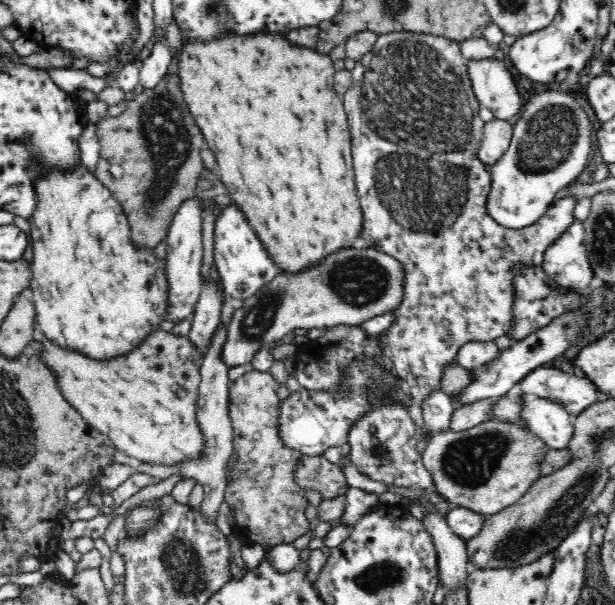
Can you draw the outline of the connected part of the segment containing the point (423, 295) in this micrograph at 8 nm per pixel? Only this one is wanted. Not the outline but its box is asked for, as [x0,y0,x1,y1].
[341,31,583,429]

